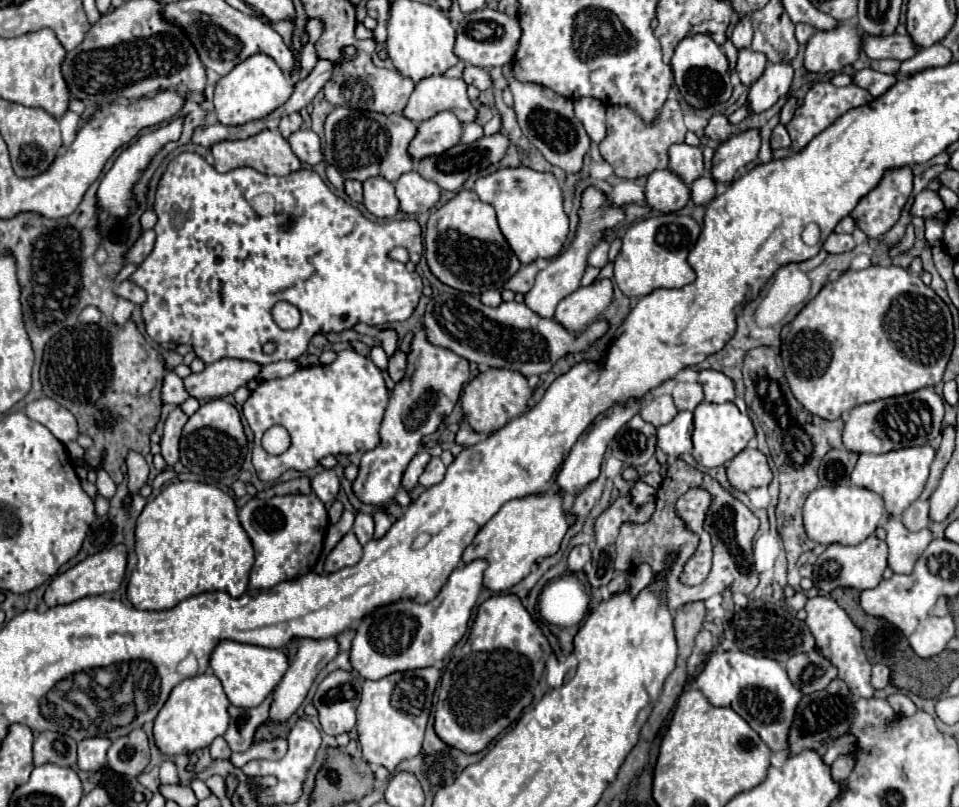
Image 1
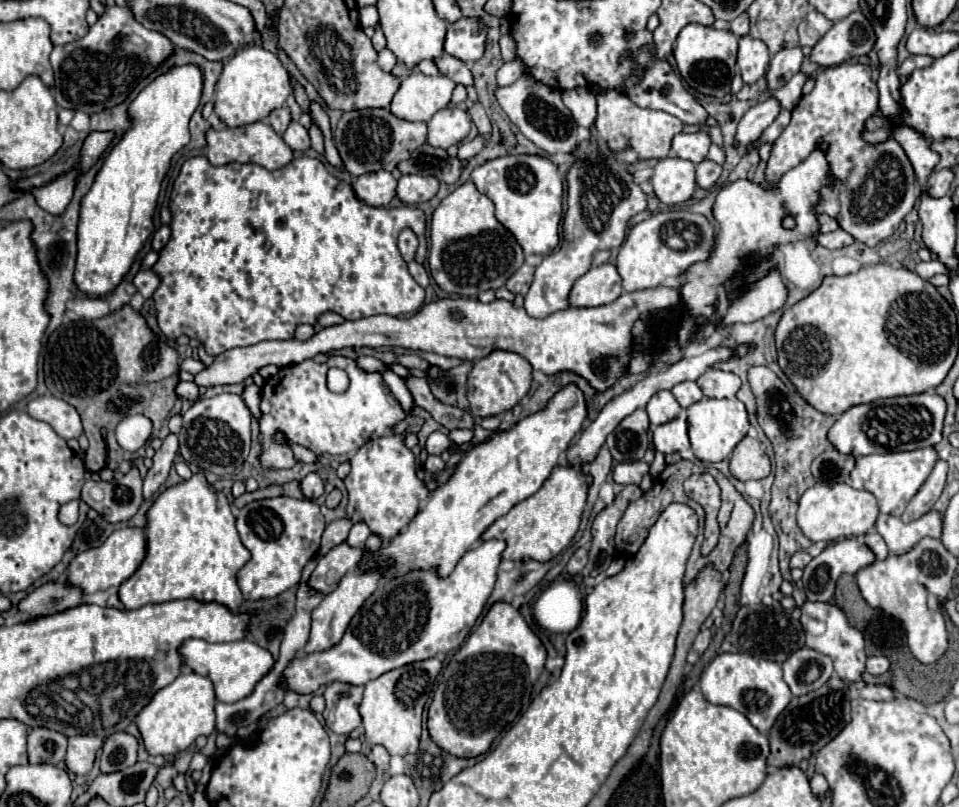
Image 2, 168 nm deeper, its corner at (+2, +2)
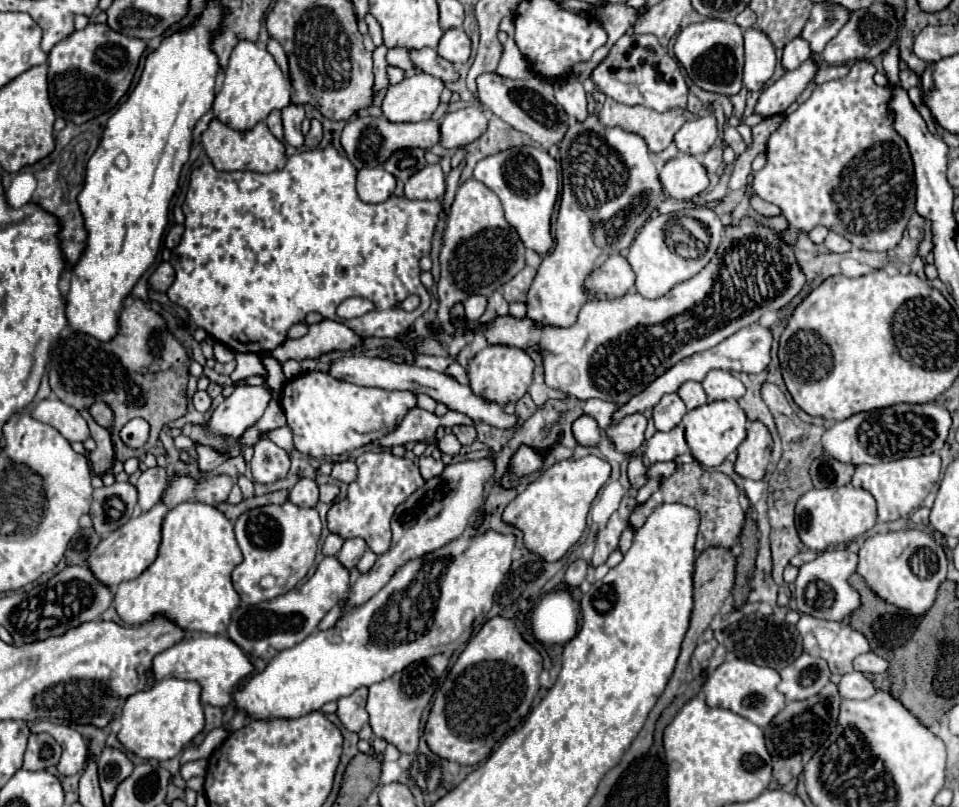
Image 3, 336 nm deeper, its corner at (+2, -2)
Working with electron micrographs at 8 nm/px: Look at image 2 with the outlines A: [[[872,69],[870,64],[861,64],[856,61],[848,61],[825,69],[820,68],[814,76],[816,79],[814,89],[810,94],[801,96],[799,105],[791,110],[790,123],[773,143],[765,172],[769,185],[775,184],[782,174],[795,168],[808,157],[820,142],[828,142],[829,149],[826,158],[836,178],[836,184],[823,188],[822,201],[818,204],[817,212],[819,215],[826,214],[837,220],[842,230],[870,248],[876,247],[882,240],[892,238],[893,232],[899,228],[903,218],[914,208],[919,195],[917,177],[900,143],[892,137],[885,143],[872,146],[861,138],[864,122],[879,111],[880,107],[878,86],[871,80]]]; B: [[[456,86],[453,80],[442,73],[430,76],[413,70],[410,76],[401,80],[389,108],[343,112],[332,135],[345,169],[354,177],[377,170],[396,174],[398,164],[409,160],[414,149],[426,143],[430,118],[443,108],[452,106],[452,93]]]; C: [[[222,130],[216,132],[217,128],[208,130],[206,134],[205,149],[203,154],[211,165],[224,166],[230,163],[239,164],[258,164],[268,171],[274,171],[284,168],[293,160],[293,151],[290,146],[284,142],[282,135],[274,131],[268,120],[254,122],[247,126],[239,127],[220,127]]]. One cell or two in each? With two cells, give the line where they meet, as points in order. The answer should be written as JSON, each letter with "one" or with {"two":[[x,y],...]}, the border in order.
{"A":"one","B":{"two":[[389,108],[402,119],[424,121],[426,123]]},"C":"one"}

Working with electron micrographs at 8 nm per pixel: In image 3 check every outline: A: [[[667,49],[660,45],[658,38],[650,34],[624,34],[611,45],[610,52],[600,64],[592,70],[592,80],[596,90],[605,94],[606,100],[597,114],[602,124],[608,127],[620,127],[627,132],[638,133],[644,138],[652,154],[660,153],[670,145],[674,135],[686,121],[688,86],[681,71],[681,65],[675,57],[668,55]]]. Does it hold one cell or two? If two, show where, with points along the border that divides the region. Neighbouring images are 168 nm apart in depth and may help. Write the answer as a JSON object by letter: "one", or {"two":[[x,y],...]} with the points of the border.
{"A":{"two":[[606,97],[609,96],[621,103],[652,107],[658,111],[671,107],[684,109]]}}

